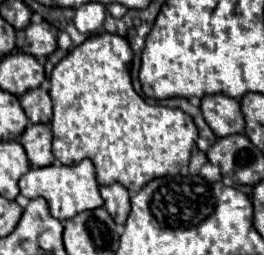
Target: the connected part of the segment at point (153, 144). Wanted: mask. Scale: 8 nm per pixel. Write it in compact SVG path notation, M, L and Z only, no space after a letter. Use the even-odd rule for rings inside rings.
M103 32L103 34L97 34L97 36L91 36L89 40L85 40L81 46L73 48L51 72L51 100L53 100L53 120L51 120L51 128L53 128L53 156L61 162L61 164L79 164L83 158L89 158L95 166L95 174L97 174L97 182L101 186L109 186L109 184L123 184L131 194L139 192L147 182L151 182L153 178L161 178L161 176L175 176L179 174L181 166L189 162L189 156L191 156L191 150L197 142L197 126L193 124L191 116L185 114L183 118L183 110L175 110L175 108L165 108L165 106L149 106L131 86L131 76L129 76L129 66L131 66L131 60L133 60L133 50L129 46L129 42L117 34L109 34L109 32Z

